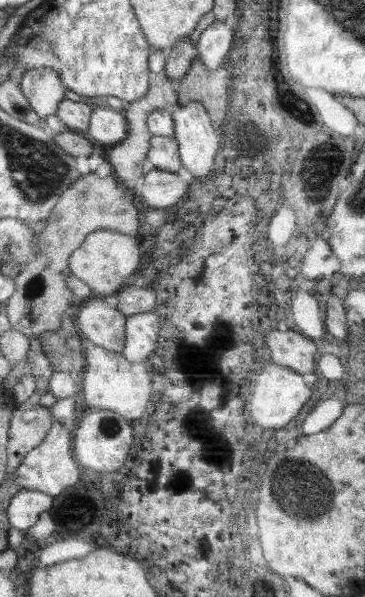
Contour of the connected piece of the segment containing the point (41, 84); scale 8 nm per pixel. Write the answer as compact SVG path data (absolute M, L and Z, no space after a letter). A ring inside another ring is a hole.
M49 66L29 69L22 74L20 87L40 118L39 128L47 130L46 118L56 114L59 103L66 97L67 88L58 72Z

